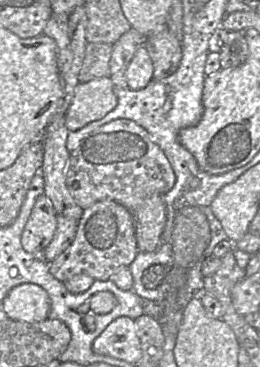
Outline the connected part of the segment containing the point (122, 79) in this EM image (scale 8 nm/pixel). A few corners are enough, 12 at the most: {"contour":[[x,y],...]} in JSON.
{"contour":[[130,28],[113,45],[110,79],[127,88],[126,69],[147,38]]}

